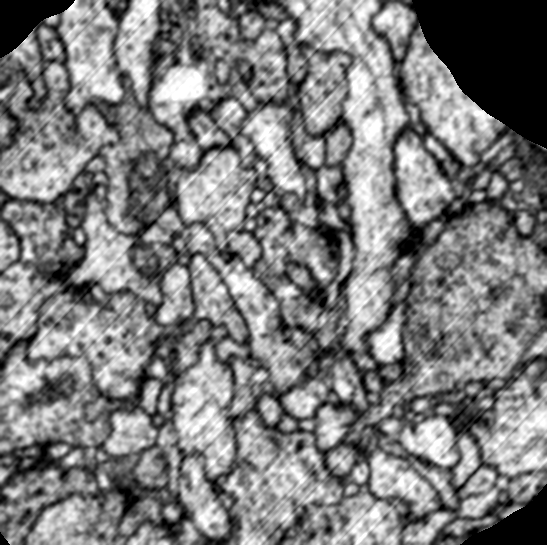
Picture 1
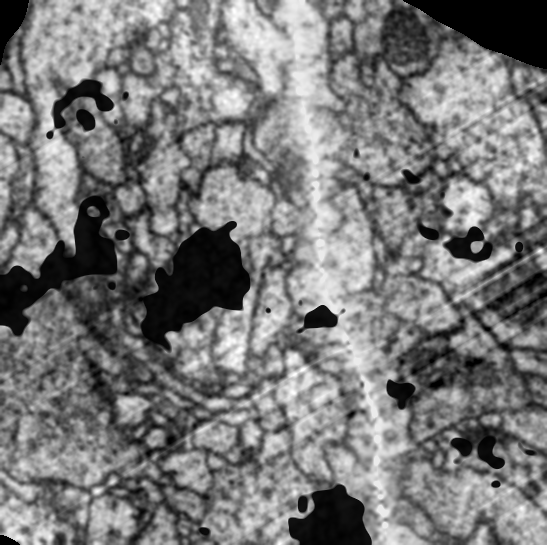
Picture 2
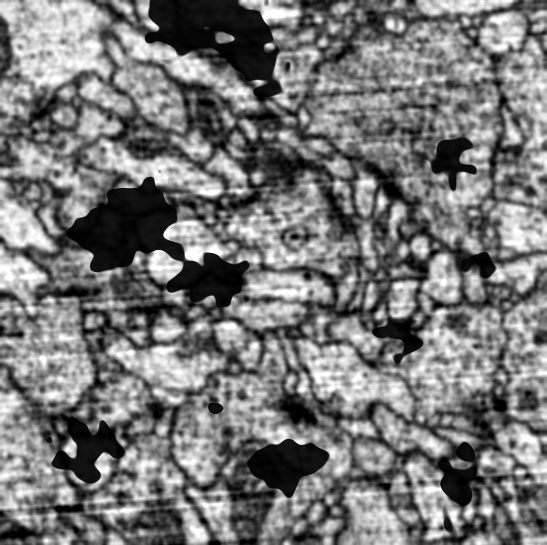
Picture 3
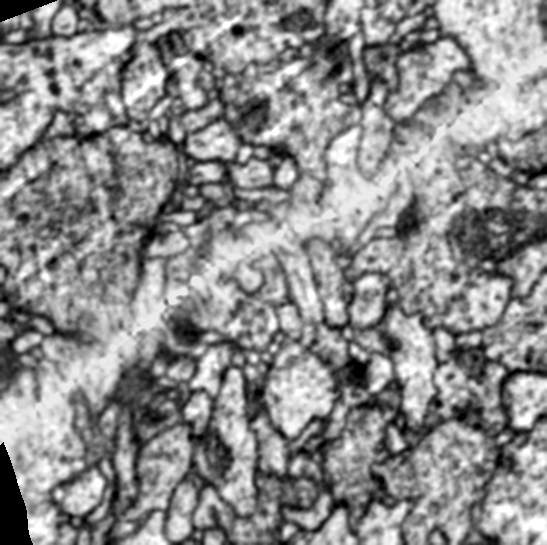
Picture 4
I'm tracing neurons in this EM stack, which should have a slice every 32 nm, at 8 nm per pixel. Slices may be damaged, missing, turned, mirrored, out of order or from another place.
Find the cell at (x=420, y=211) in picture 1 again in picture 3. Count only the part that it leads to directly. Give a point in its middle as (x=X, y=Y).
(x=287, y=77)

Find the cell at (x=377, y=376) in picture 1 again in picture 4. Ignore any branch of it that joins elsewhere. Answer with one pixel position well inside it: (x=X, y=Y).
(x=199, y=174)

